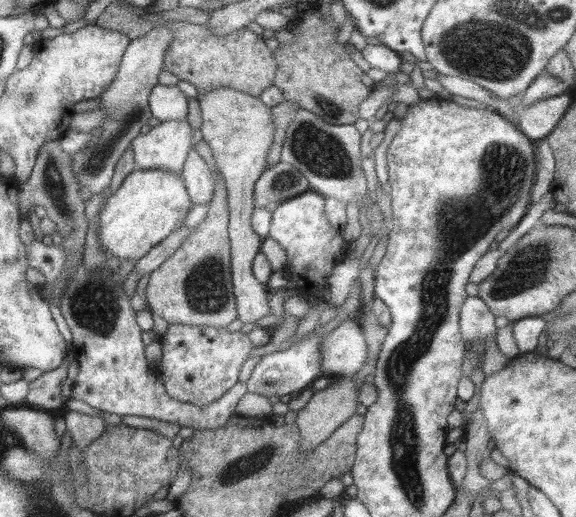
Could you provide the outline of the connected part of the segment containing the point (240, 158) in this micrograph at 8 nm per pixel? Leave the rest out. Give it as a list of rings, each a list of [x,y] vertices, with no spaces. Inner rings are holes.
[[[217,88],[210,90],[206,95],[198,95],[200,106],[200,118],[203,139],[212,149],[216,165],[227,187],[227,201],[229,202],[229,239],[231,240],[231,273],[235,299],[237,302],[238,319],[241,322],[256,322],[270,315],[270,296],[253,273],[253,260],[261,251],[262,238],[254,232],[252,228],[252,215],[255,206],[253,205],[254,186],[258,178],[267,170],[267,158],[269,150],[272,148],[275,137],[274,116],[270,112],[270,107],[264,106],[258,97],[250,94],[232,90],[231,88]]]

